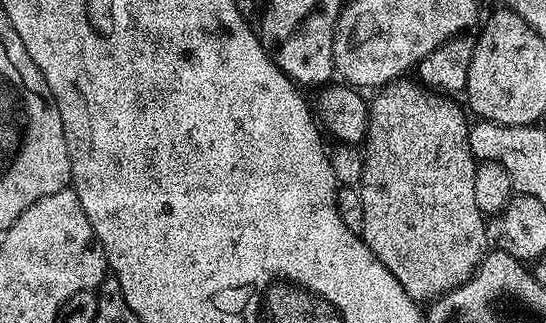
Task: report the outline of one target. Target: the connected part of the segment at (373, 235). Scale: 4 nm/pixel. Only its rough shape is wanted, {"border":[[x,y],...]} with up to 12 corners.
{"border":[[392,82],[370,101],[363,240],[416,302],[489,248],[469,120]]}

